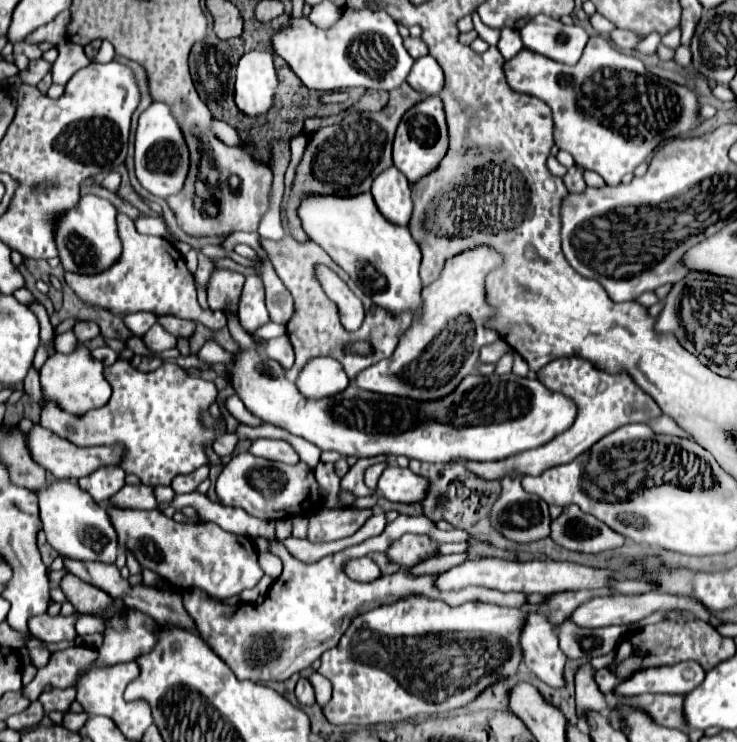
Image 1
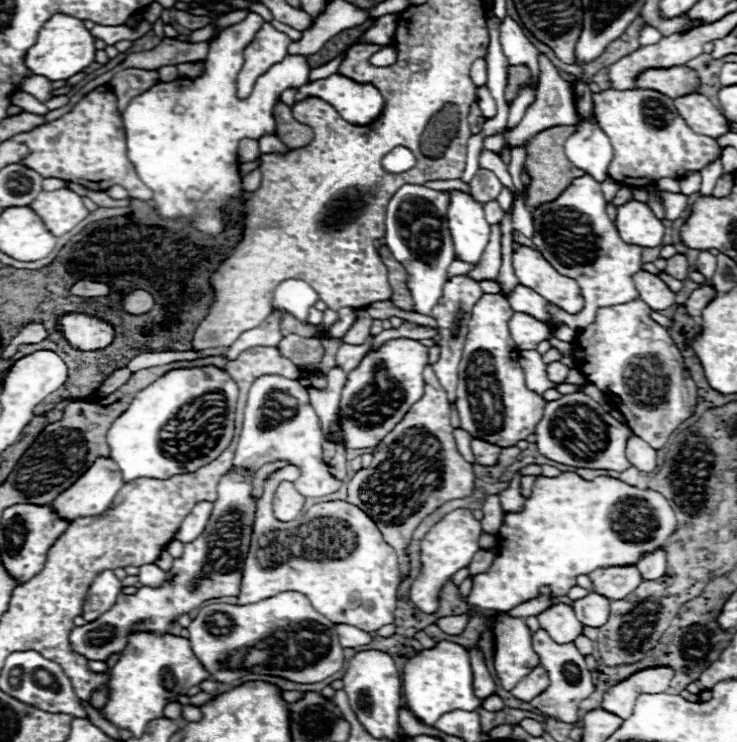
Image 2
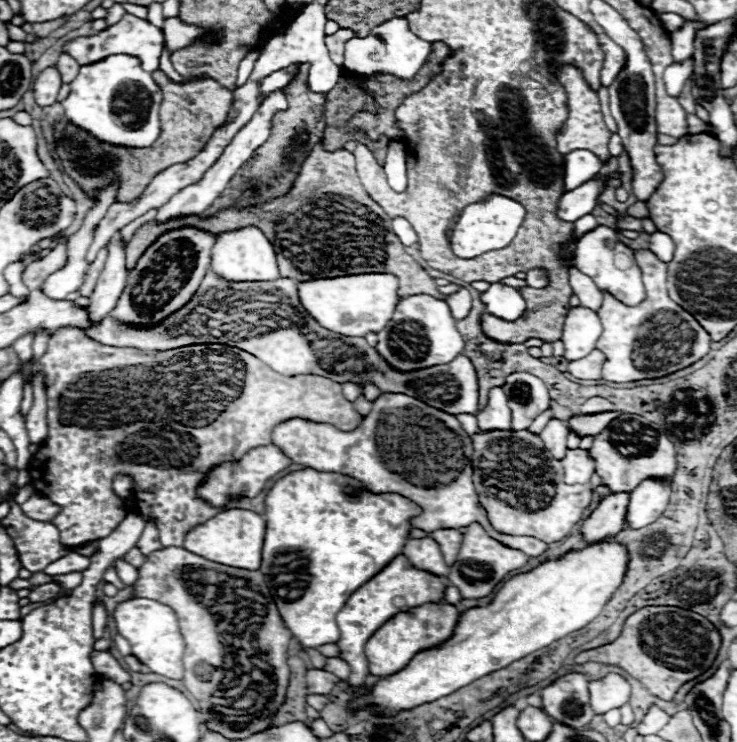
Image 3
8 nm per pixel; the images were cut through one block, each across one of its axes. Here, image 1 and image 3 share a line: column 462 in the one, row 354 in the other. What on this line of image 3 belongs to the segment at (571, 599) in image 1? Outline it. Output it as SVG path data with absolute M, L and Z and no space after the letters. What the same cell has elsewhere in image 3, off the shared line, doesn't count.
M636 250L636 262L642 270L646 288L644 302L640 302L636 308L630 308L614 300L610 294L604 294L602 308L598 310L604 330L596 348L606 356L602 378L610 382L668 376L706 356L712 342L710 334L698 324L698 320L684 312L684 308L680 308L674 300L670 300L666 292L666 264L660 262L650 250Z

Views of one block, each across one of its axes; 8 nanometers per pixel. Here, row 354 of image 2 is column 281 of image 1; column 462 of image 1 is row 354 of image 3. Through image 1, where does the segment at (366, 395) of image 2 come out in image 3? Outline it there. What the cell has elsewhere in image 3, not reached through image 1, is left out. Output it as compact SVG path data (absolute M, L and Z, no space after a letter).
M414 294L404 298L384 332L378 334L376 350L380 356L400 372L412 372L420 368L430 368L436 364L448 364L464 350L464 340L456 330L456 320L444 300L428 294Z

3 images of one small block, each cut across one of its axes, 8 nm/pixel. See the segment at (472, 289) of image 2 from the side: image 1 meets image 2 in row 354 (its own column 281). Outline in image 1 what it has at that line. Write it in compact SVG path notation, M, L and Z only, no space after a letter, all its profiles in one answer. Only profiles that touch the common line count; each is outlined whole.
M256 440L250 448L250 452L254 456L262 456L262 458L268 458L268 460L278 460L278 462L284 462L284 464L296 464L300 458L296 454L296 450L284 442L284 440Z

